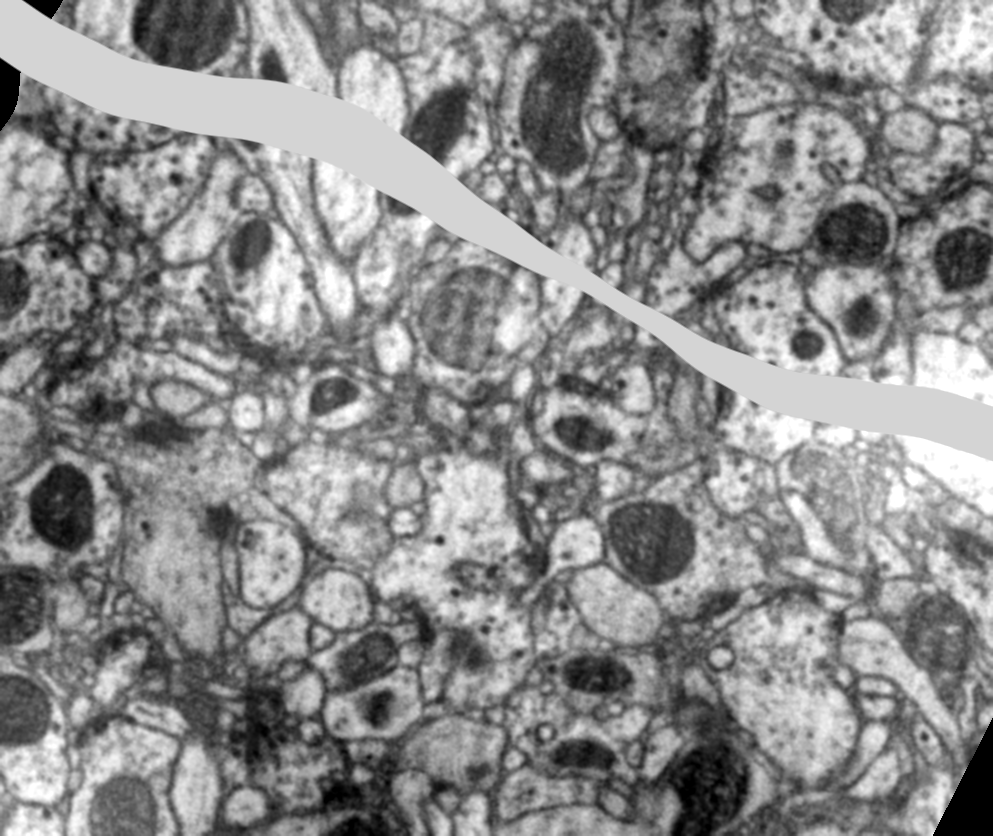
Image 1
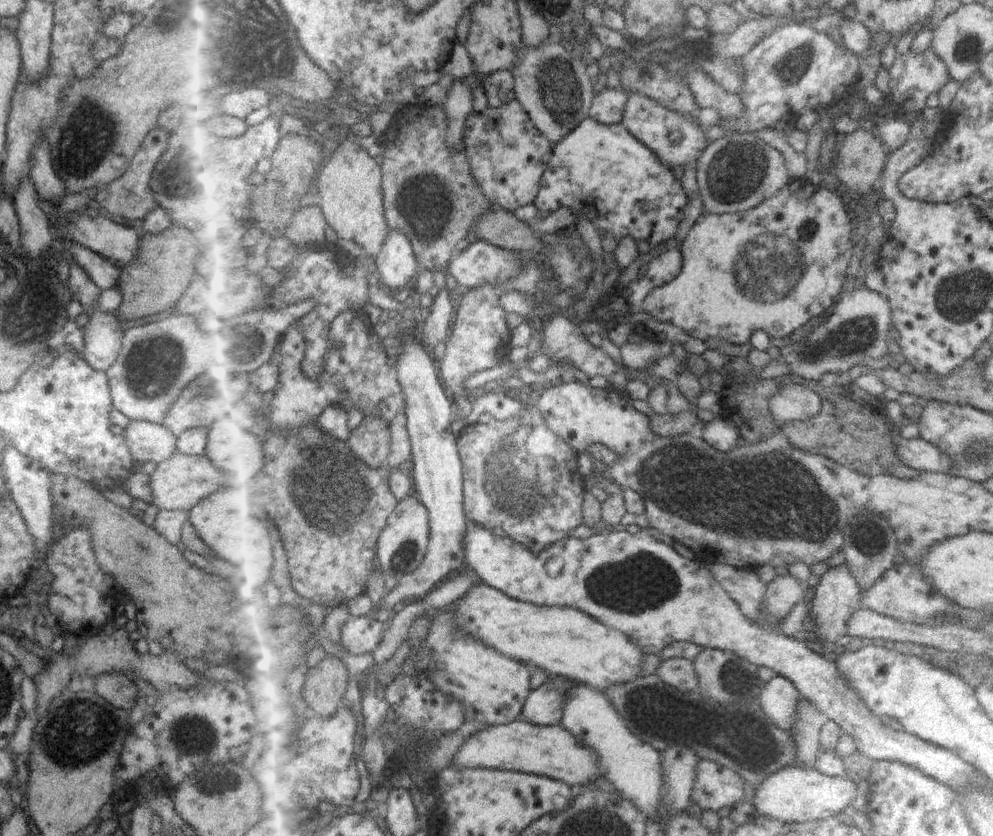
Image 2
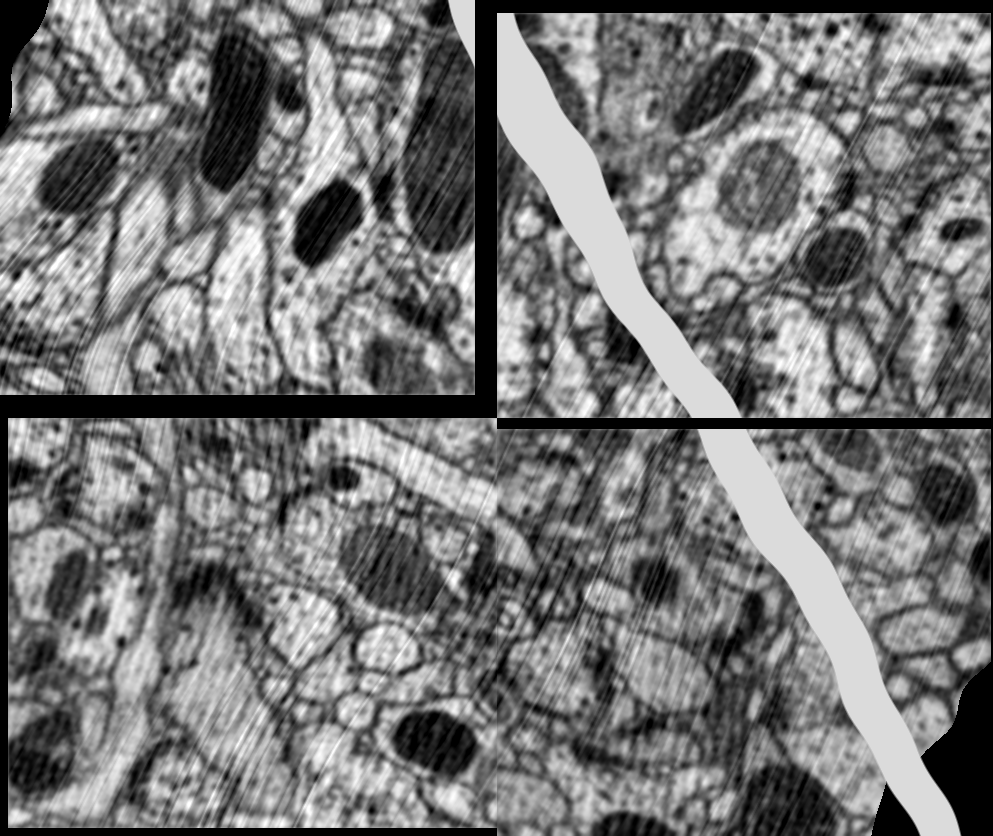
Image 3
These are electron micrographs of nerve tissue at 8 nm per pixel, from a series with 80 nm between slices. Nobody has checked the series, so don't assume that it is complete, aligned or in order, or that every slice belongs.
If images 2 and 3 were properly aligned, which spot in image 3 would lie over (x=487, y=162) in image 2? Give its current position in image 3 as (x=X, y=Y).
(x=721, y=523)

